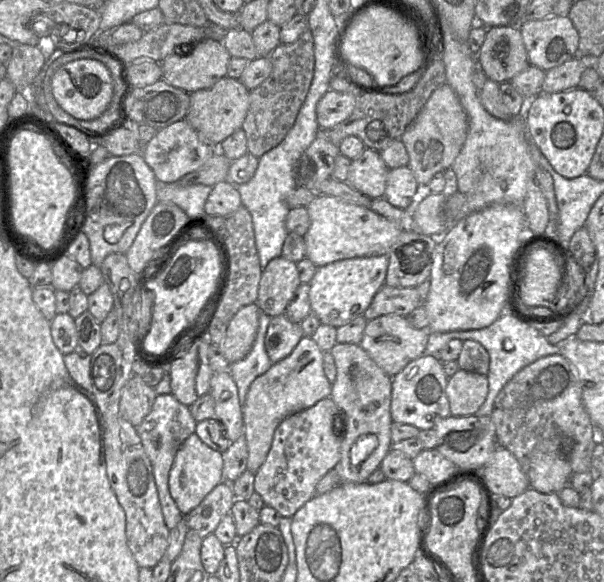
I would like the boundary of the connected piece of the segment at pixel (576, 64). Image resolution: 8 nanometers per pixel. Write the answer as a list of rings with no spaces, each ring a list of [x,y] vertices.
[[[577,56],[564,64],[545,72],[542,93],[557,93],[579,87],[588,60]]]

